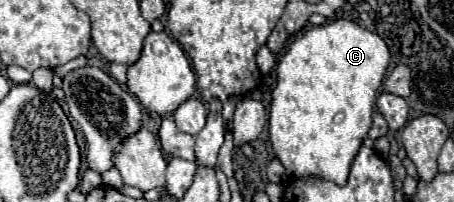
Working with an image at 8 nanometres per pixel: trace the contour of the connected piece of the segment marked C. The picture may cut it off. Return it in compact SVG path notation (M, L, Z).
M347 18L311 26L305 30L305 34L295 36L275 68L277 84L273 88L269 106L269 138L275 156L287 170L287 176L305 178L315 174L339 186L347 182L351 162L371 128L373 106L389 60L391 54L385 40L377 32L371 32Z

